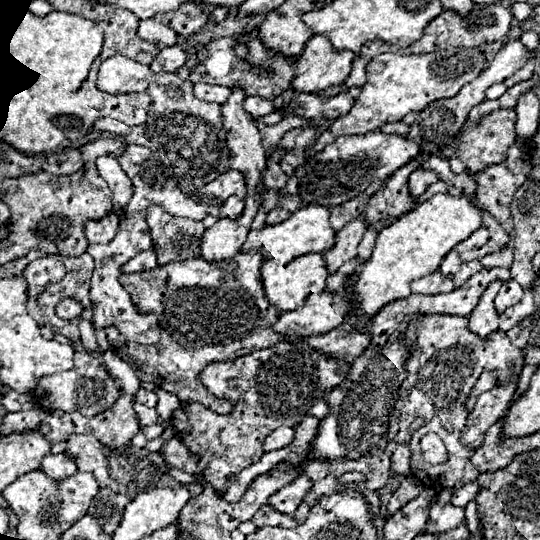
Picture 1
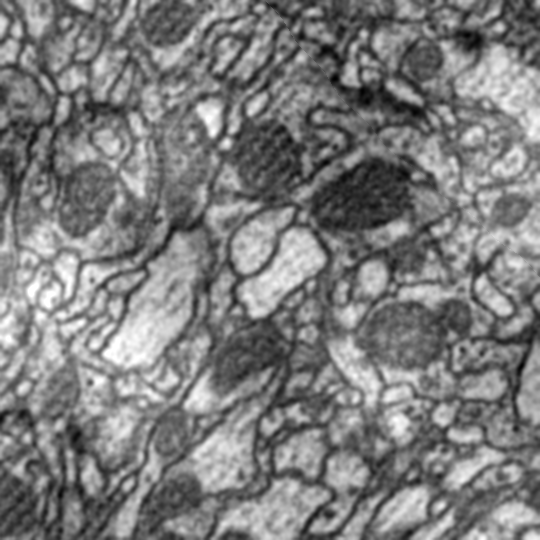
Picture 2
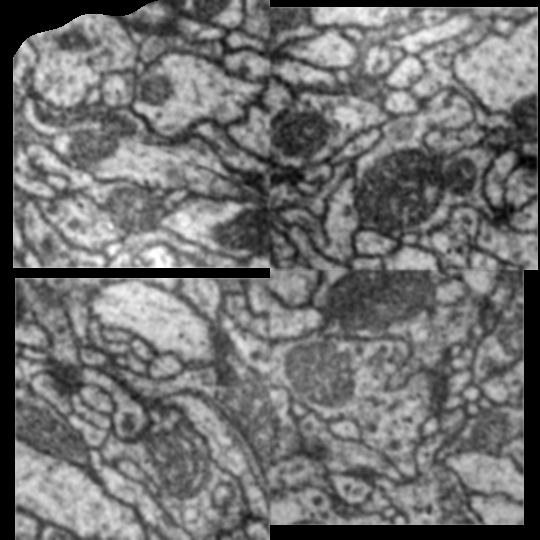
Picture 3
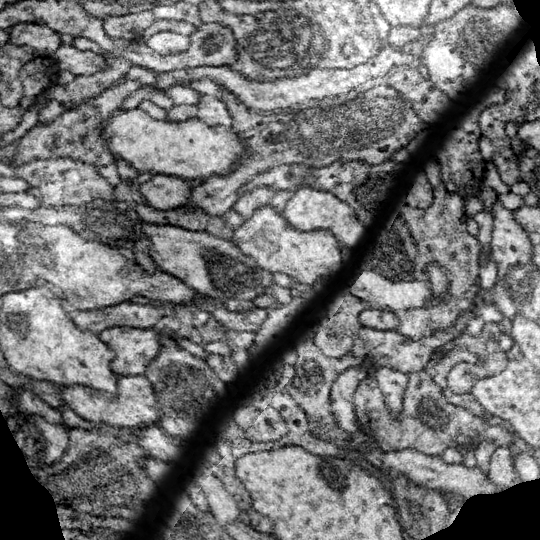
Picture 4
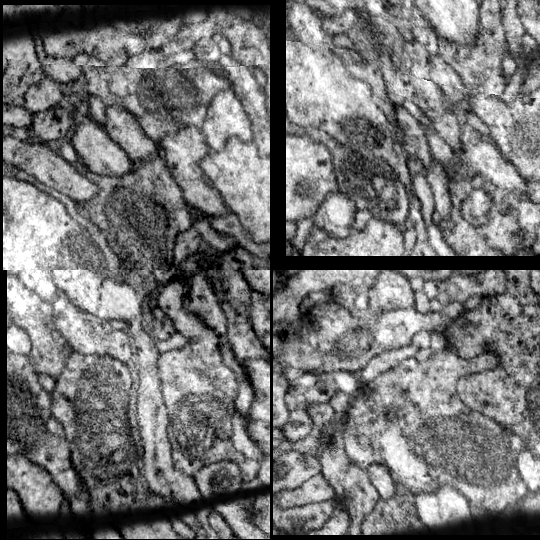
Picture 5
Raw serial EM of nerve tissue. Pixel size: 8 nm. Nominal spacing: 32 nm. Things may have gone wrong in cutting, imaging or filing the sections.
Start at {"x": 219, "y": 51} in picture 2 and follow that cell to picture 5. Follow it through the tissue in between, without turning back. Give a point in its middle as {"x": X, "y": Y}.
{"x": 35, "y": 276}

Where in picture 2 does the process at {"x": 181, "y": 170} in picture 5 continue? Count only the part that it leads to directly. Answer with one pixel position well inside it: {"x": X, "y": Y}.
{"x": 347, "y": 471}

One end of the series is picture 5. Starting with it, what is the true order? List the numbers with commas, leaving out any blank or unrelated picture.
5, 4, 3, 1, 2

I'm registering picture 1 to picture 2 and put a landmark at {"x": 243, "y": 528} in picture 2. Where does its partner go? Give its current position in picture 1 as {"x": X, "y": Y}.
{"x": 398, "y": 14}

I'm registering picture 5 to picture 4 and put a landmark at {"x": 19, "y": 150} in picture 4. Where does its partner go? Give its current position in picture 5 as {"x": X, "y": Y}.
{"x": 455, "y": 108}

